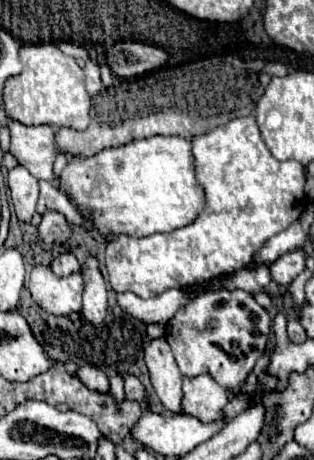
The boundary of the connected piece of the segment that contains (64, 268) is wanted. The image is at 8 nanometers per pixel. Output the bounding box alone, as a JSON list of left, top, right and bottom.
[51,253,81,277]

